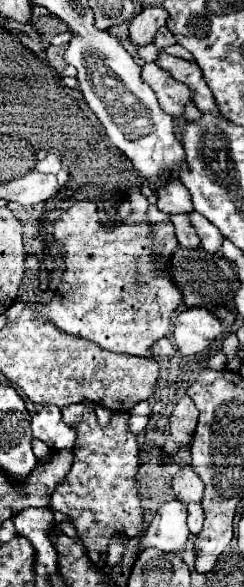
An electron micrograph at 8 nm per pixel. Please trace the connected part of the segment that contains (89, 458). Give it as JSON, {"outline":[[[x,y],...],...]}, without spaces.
{"outline":[[[68,405],[62,409],[64,421],[76,425],[78,437],[74,447],[74,467],[66,481],[56,487],[52,493],[50,505],[54,511],[68,515],[74,521],[74,527],[80,533],[82,543],[86,545],[90,559],[104,567],[106,547],[110,537],[116,531],[124,531],[128,537],[142,533],[142,505],[138,499],[138,483],[136,473],[140,467],[140,451],[136,437],[128,435],[128,411],[120,411],[112,415],[108,427],[100,429],[96,423],[96,415],[86,405]]]}

